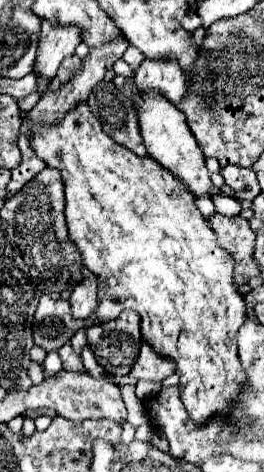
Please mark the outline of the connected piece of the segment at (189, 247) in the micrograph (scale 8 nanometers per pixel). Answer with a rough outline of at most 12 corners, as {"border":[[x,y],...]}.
{"border":[[87,104],[29,144],[97,276],[35,344],[139,312],[201,428],[247,374],[247,304],[195,196]]}

